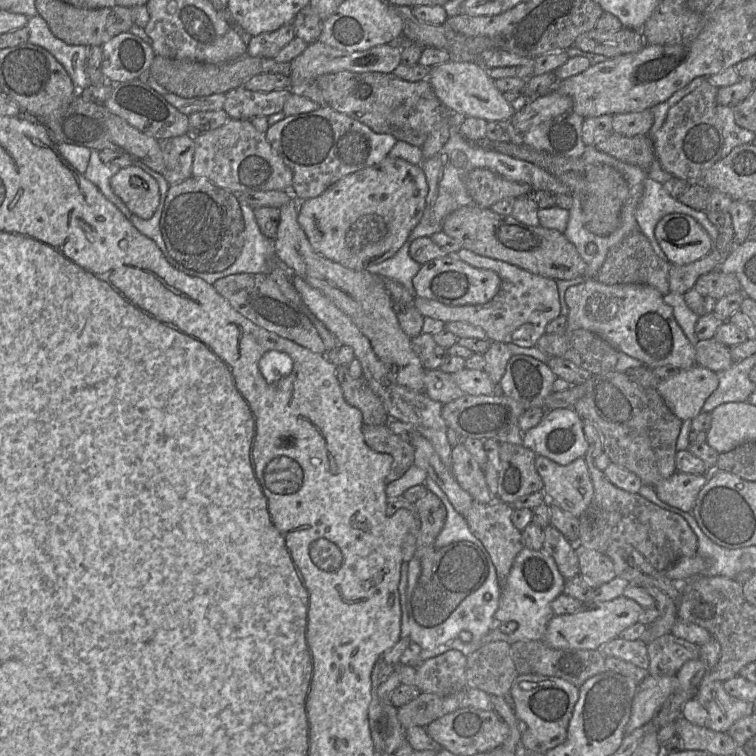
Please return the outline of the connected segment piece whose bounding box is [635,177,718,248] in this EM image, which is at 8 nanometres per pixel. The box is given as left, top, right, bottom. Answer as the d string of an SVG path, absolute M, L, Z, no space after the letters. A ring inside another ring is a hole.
M647 177L644 181L644 191L643 191L643 195L641 197L641 200L636 208L636 212L635 212L635 218L638 224L638 228L639 230L644 233L644 235L647 237L647 239L649 240L652 248L655 248L657 246L659 246L656 237L655 237L655 227L657 225L657 223L666 215L668 214L673 214L673 213L681 213L681 214L685 214L688 216L691 216L692 218L694 218L696 221L698 221L703 228L707 231L707 233L709 234L709 236L711 237L711 239L714 241L714 247L715 247L715 242L718 238L718 231L716 229L716 227L711 223L711 221L708 218L708 214L706 211L700 211L700 210L695 210L685 204L683 204L682 202L680 202L677 198L672 197L671 195L669 195L663 188L663 184L660 182L657 182L655 180L653 180L652 178Z

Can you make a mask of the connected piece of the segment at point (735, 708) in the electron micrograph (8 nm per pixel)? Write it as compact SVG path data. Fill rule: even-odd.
M701 681L696 699L707 710L705 727L717 732L727 732L737 720L752 714L752 703L728 694L723 682Z

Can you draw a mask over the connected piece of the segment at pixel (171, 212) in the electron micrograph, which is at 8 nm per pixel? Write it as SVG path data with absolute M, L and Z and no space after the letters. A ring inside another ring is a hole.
M194 176L170 185L160 229L169 256L197 272L227 269L238 258L244 245L245 223L236 195L207 179Z

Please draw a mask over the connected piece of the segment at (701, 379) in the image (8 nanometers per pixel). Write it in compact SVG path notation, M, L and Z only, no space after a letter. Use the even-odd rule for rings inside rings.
M695 365L661 379L656 387L669 409L681 420L692 420L702 412L706 399L717 389L717 373Z

